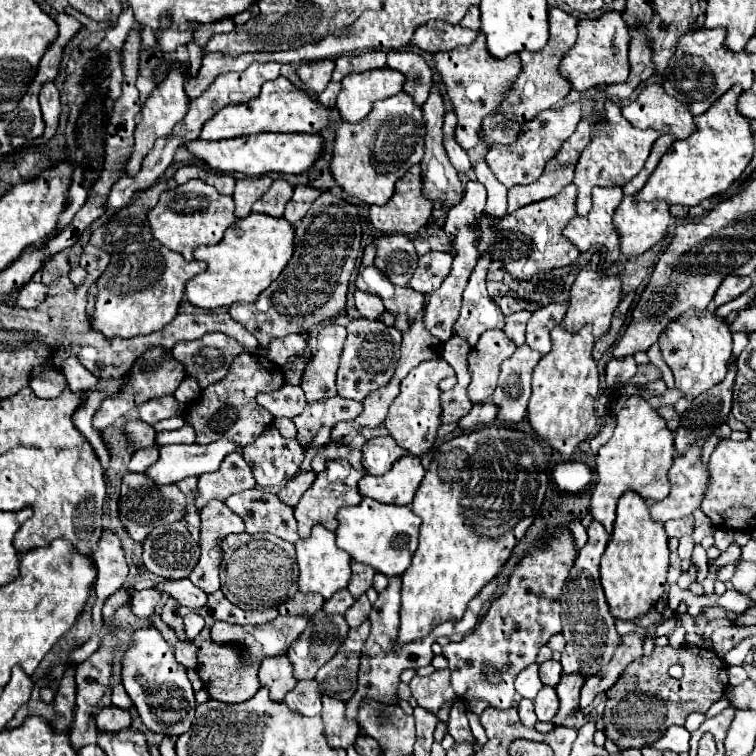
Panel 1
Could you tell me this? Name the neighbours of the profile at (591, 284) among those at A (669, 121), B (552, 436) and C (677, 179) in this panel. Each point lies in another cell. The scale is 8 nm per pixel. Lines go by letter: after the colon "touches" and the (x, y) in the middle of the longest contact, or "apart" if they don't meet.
A: apart
B: touches (580, 329)
C: apart

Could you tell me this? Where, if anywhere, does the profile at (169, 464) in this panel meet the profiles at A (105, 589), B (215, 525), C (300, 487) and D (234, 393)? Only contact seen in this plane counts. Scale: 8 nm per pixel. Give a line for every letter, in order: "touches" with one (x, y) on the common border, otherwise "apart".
A: apart
B: apart
C: apart
D: touches (218, 439)

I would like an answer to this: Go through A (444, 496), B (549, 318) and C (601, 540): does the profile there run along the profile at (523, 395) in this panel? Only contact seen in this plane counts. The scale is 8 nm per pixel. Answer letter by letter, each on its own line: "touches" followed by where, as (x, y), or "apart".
A: touches (506, 426)
B: touches (533, 348)
C: apart

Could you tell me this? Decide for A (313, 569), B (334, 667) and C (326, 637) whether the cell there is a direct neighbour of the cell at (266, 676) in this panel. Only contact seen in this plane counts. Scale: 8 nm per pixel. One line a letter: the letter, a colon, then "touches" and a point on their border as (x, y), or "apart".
A: apart
B: apart
C: touches (292, 667)

